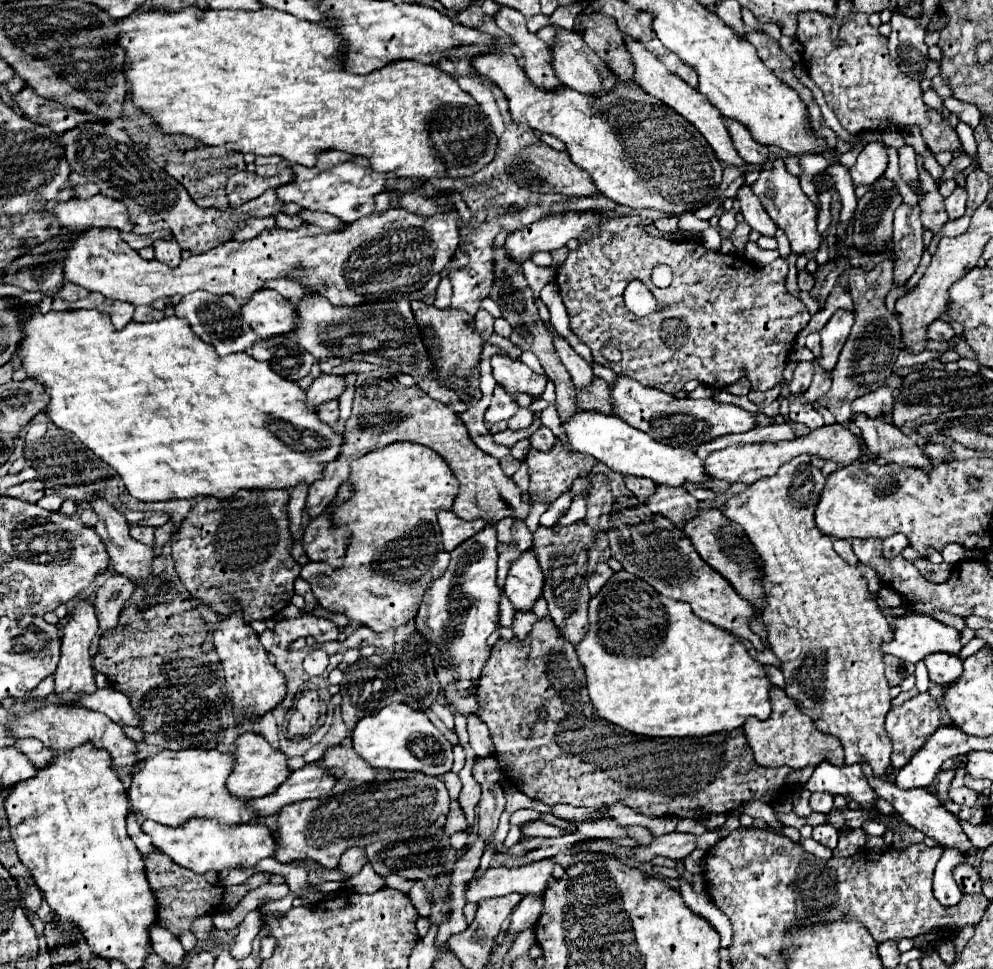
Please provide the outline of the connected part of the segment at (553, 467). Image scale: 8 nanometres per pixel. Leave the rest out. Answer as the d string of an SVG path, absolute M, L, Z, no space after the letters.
M558 440L550 452L530 450L526 464L530 468L530 498L534 502L554 502L572 488L580 472L590 472L596 460L584 454L570 454Z

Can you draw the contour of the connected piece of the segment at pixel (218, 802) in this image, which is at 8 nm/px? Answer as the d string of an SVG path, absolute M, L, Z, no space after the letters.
M162 750L136 766L128 798L136 814L166 826L182 826L190 818L216 818L224 824L250 822L256 818L256 812L246 800L232 796L226 788L226 778L232 774L234 764L234 754L222 754L218 750Z

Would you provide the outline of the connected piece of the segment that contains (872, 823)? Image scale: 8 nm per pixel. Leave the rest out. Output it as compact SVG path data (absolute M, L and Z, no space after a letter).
M866 820L866 822L862 824L862 830L864 830L866 834L870 834L870 836L884 836L888 828L886 828L886 824L880 822L880 820Z

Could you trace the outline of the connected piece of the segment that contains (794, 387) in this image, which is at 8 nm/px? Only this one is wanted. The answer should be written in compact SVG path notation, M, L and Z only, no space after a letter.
M800 362L794 370L794 378L792 378L792 384L790 384L790 392L796 396L796 394L802 394L808 390L810 382L812 382L812 376L814 376L814 364L812 362Z

